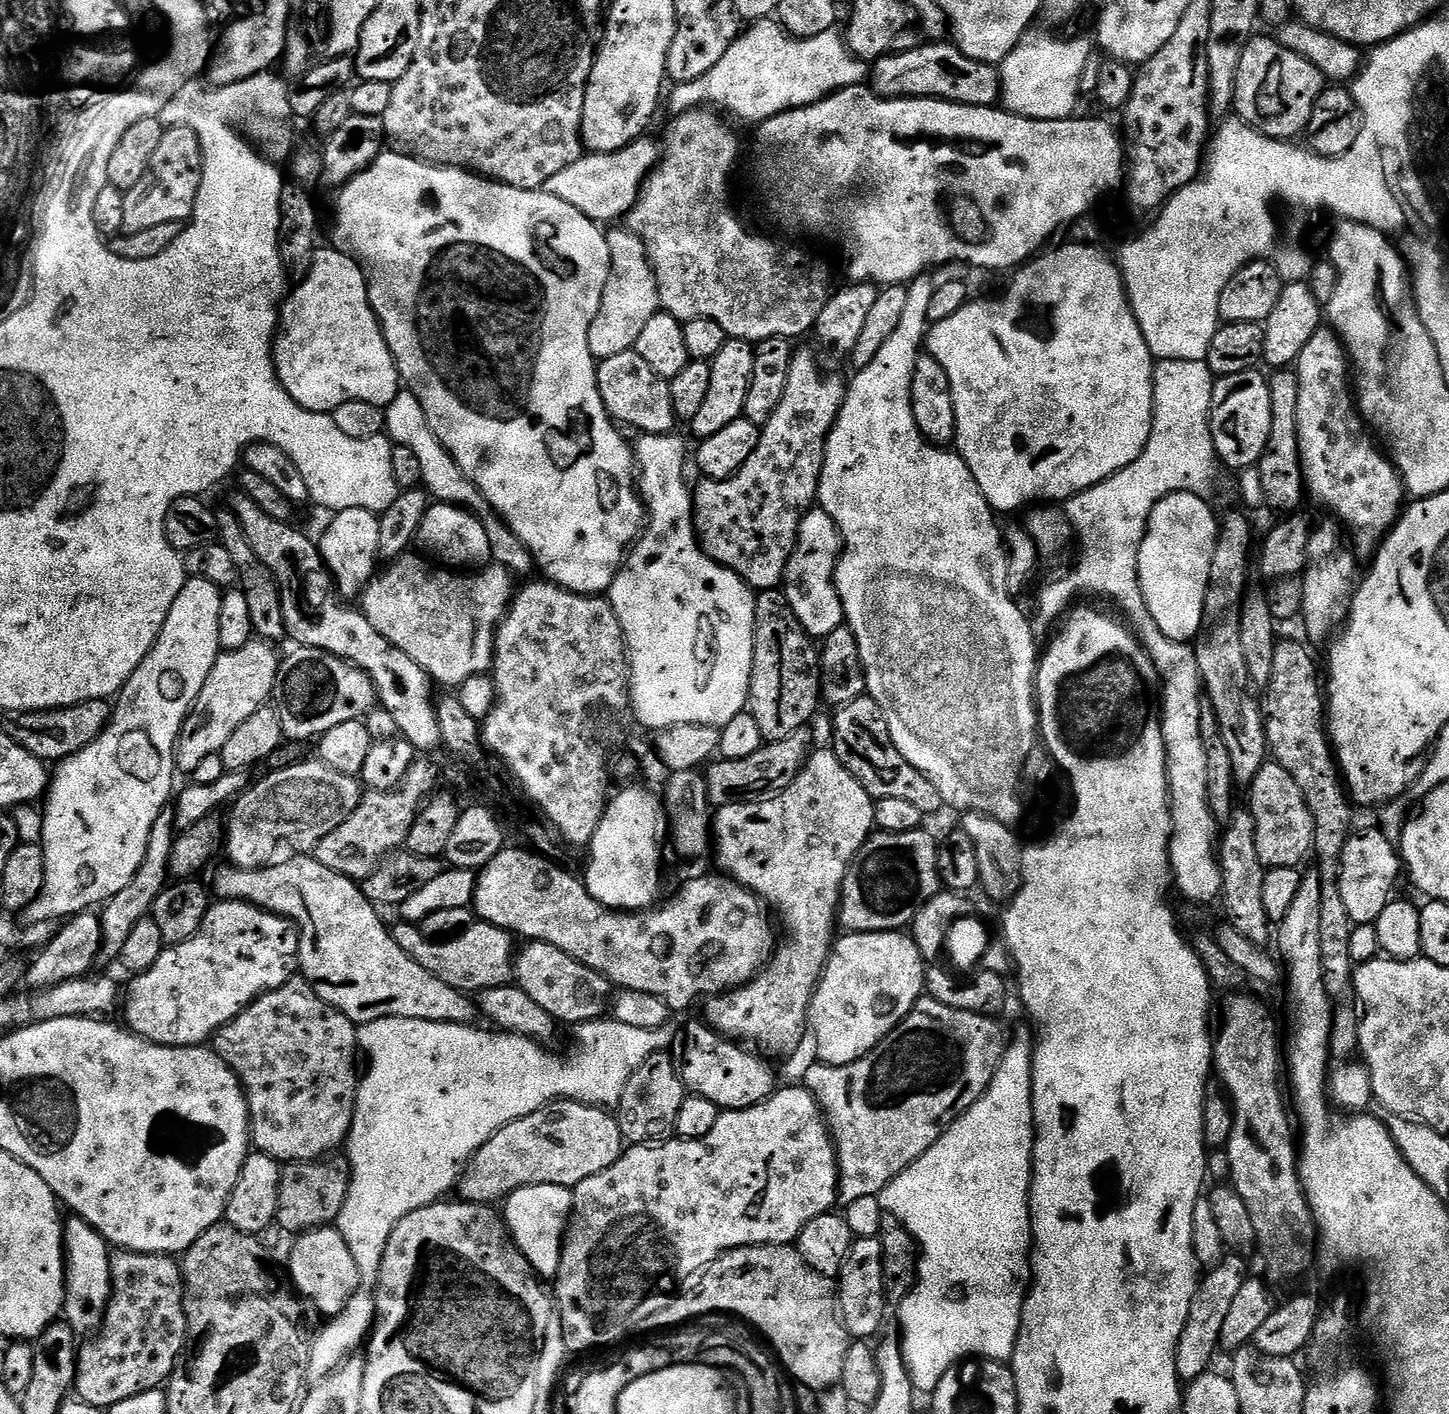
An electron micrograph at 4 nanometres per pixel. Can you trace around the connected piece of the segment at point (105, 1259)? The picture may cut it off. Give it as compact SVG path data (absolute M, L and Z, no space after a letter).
M69 1219L64 1224L64 1310L63 1319L77 1334L88 1338L104 1320L112 1293L112 1257L107 1240L86 1221Z

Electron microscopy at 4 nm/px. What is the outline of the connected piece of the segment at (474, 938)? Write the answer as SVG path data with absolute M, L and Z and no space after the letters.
M407 922L393 923L390 928L393 938L406 950L418 966L430 970L446 986L456 988L465 994L479 994L488 988L497 988L503 984L513 983L514 980L514 947L512 948L513 933L506 928L499 928L493 924L473 922L470 930L452 940L428 940L424 937L419 927Z

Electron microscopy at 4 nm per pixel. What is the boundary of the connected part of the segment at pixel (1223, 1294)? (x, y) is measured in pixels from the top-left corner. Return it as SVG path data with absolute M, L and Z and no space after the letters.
M1235 1254L1225 1257L1223 1263L1211 1269L1200 1282L1191 1303L1190 1314L1187 1316L1186 1326L1179 1336L1179 1345L1176 1347L1176 1373L1181 1381L1191 1382L1198 1379L1202 1373L1211 1369L1216 1352L1219 1351L1223 1320L1231 1309L1242 1282L1246 1279L1245 1259Z

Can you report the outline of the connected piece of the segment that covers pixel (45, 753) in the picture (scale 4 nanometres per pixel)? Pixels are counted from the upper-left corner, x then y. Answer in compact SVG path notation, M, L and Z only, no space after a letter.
M87 700L69 708L50 708L47 712L21 712L17 719L20 721L7 725L6 731L18 746L30 750L39 760L59 762L94 743L112 720L112 710L108 700Z

